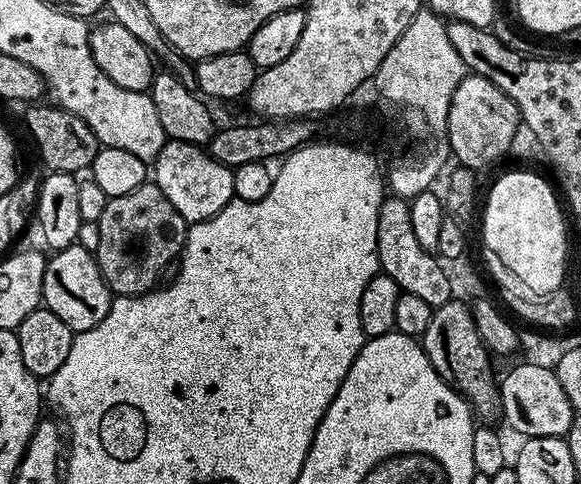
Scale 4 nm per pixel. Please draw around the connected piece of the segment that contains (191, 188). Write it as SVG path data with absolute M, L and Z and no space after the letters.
M167 140L152 163L154 185L164 192L164 196L168 196L168 200L172 200L172 208L176 208L188 224L208 220L216 216L220 208L227 206L230 199L235 197L233 176L233 169L216 161L209 149L187 142Z

